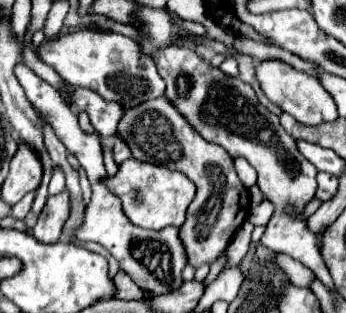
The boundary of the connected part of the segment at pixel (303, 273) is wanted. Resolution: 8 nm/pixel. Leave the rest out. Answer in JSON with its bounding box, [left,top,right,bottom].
[276,253,316,287]

